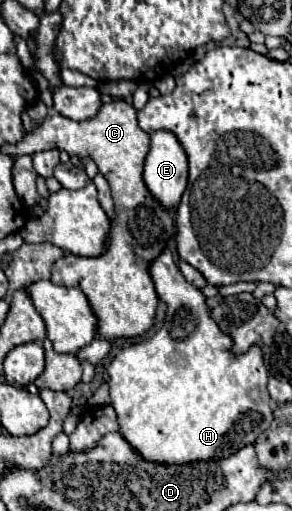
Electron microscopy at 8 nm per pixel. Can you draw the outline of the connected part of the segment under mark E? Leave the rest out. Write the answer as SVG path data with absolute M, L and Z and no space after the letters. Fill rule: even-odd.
M169 131L151 133L151 147L143 169L145 187L163 207L173 209L187 187L187 157L179 141Z

